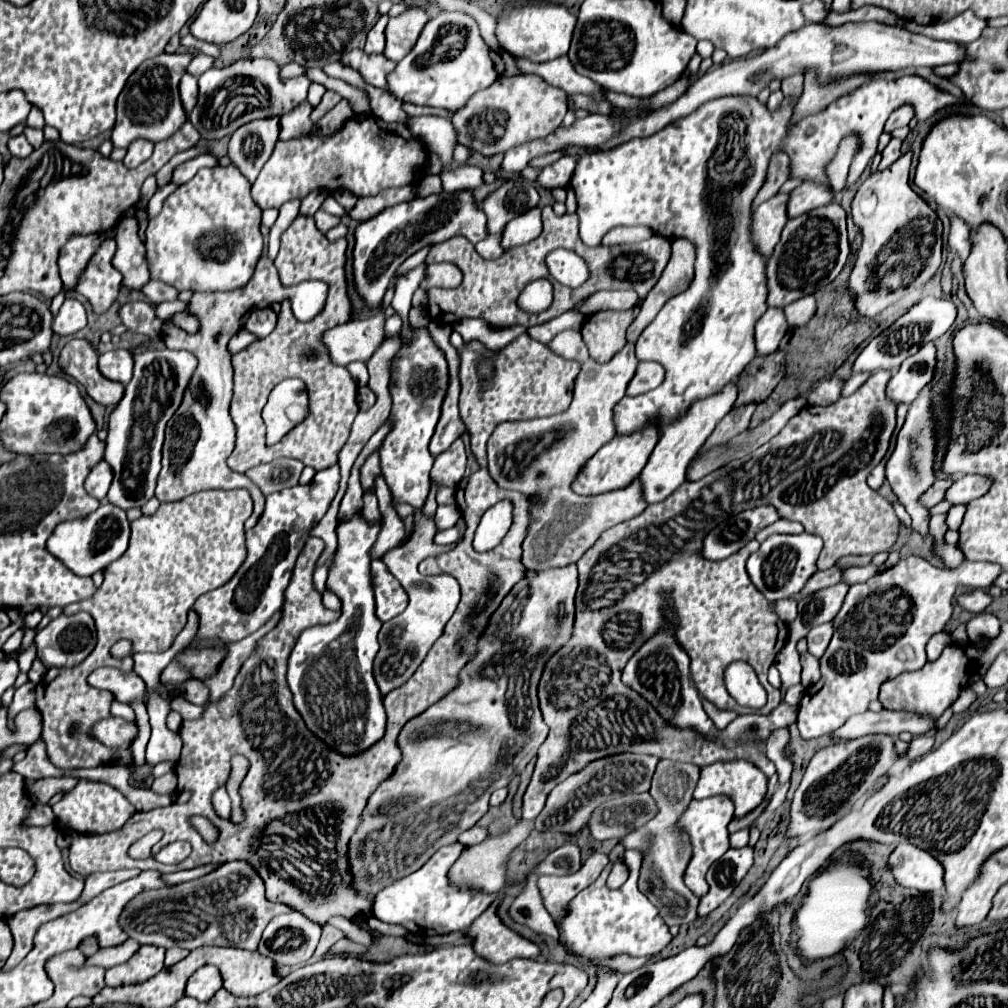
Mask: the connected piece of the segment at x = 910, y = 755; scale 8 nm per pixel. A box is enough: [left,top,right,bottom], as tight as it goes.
[905,730,935,759]

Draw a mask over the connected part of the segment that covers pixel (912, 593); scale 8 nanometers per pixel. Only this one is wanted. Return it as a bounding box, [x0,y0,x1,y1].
[797,557,1003,739]

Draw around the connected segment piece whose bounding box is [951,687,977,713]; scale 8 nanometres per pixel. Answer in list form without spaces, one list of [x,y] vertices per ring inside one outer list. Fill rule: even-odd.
[[[966,687],[963,691],[961,691],[958,699],[951,706],[953,713],[962,713],[966,711],[976,698],[977,695],[973,692],[973,690],[970,687]]]

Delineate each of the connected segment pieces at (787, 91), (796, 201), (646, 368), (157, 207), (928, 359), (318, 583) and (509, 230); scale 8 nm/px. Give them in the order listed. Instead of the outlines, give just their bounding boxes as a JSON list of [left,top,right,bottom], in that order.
[[781,75,803,97],[787,183,833,217],[627,363,665,397],[147,182,178,219],[887,343,937,405],[313,557,333,593],[501,209,541,249]]

